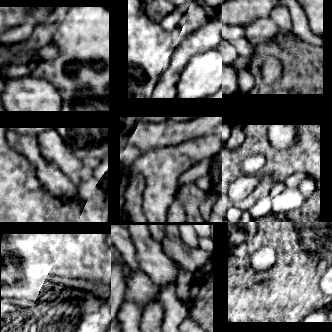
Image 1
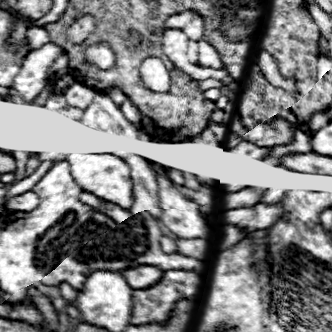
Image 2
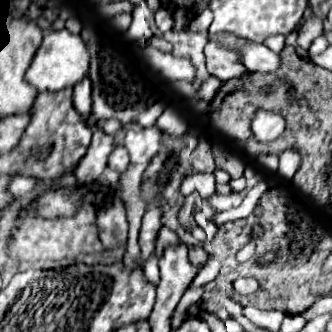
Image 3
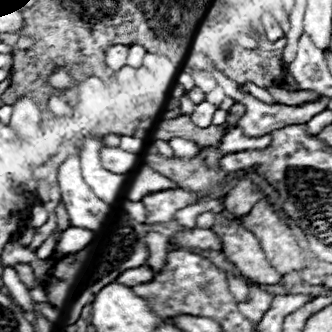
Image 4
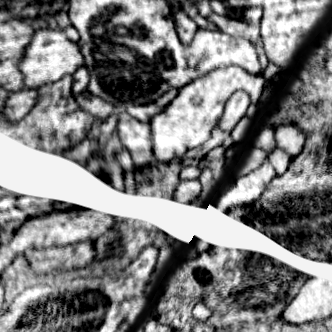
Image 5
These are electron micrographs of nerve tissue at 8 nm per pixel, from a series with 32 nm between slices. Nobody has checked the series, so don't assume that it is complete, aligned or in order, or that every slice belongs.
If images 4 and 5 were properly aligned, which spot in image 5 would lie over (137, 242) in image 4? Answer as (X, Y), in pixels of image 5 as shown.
(110, 98)

